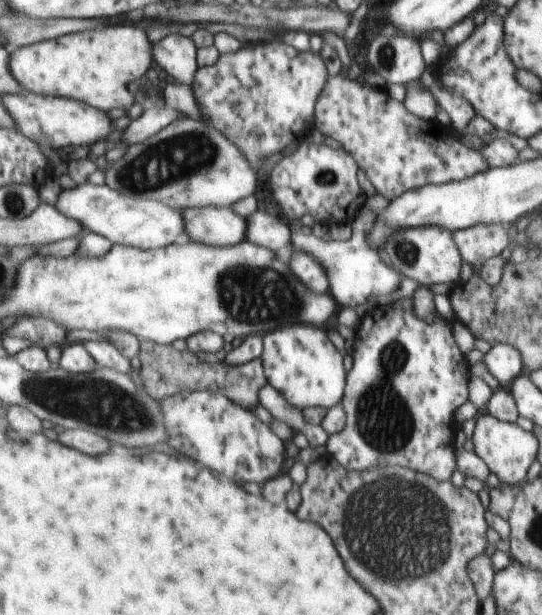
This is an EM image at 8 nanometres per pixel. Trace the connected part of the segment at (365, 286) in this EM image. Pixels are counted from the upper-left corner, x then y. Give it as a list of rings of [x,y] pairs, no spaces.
[[[291,223],[291,251],[303,251],[307,255],[312,255],[317,259],[317,263],[325,268],[327,275],[326,292],[332,295],[337,304],[342,308],[353,308],[364,305],[366,297],[376,295],[385,297],[391,295],[395,289],[399,289],[399,283],[403,276],[392,265],[387,265],[381,261],[378,251],[373,251],[365,241],[365,229],[351,231],[349,239],[345,241],[332,241],[317,238],[311,233],[302,233],[295,229],[295,223]]]

